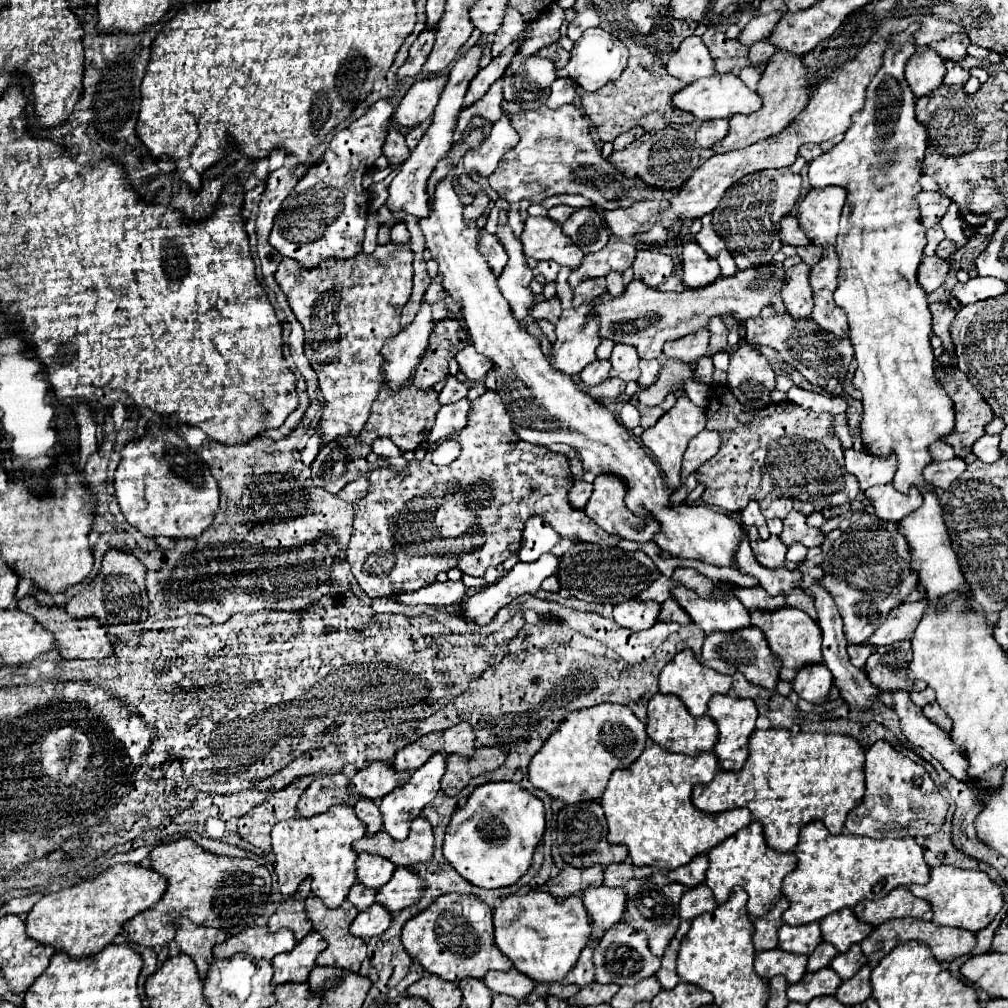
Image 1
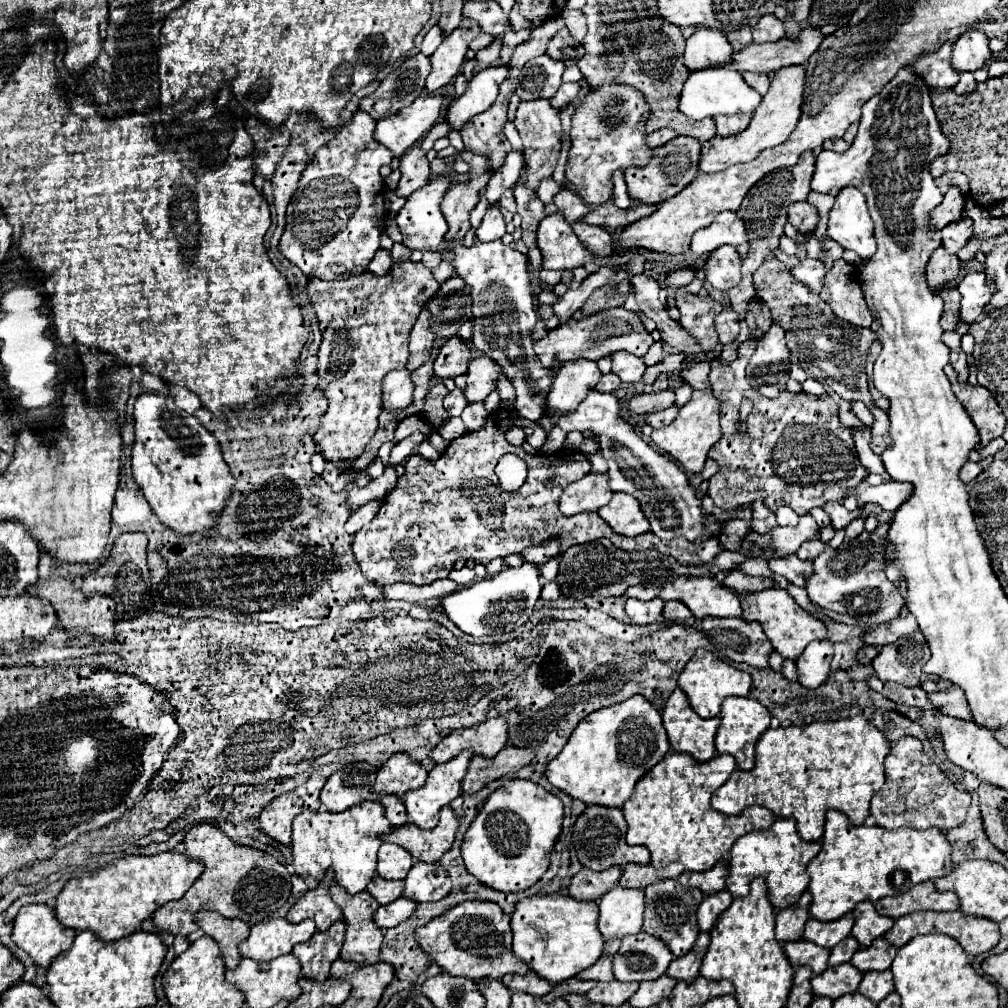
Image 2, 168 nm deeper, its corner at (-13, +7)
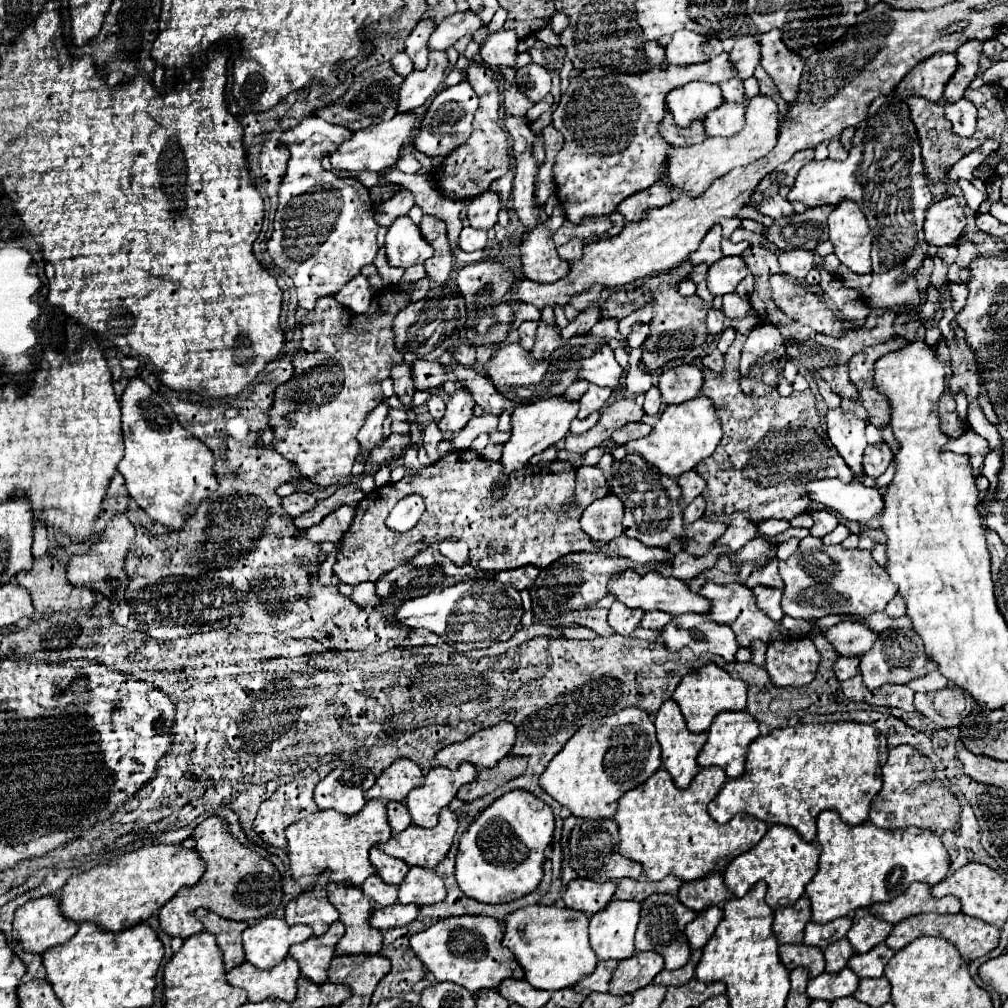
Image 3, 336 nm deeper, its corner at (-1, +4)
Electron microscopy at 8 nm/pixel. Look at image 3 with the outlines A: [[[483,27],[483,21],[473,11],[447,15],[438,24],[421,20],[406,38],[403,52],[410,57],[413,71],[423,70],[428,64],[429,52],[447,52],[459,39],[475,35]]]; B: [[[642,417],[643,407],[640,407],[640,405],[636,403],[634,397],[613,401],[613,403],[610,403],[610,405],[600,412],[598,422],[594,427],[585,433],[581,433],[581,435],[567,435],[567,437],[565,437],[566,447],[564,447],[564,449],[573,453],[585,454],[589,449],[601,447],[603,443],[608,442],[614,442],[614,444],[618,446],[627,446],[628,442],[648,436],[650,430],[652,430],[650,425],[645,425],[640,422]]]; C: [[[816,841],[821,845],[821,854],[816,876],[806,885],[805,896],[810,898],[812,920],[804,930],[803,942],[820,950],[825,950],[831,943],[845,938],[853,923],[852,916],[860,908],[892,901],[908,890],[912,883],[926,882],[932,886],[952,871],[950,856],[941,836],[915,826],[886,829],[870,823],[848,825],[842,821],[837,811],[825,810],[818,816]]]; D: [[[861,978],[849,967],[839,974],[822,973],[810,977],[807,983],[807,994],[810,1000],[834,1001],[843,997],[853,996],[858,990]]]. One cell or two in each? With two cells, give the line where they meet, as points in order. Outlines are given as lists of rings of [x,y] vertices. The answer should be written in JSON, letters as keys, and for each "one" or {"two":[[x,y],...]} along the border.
{"A":{"two":[[436,24],[427,40],[427,49],[429,51]]},"B":{"two":[[639,422],[626,422],[609,437],[610,441]]},"C":{"two":[[851,917],[843,915],[824,923],[812,921]]},"D":"one"}

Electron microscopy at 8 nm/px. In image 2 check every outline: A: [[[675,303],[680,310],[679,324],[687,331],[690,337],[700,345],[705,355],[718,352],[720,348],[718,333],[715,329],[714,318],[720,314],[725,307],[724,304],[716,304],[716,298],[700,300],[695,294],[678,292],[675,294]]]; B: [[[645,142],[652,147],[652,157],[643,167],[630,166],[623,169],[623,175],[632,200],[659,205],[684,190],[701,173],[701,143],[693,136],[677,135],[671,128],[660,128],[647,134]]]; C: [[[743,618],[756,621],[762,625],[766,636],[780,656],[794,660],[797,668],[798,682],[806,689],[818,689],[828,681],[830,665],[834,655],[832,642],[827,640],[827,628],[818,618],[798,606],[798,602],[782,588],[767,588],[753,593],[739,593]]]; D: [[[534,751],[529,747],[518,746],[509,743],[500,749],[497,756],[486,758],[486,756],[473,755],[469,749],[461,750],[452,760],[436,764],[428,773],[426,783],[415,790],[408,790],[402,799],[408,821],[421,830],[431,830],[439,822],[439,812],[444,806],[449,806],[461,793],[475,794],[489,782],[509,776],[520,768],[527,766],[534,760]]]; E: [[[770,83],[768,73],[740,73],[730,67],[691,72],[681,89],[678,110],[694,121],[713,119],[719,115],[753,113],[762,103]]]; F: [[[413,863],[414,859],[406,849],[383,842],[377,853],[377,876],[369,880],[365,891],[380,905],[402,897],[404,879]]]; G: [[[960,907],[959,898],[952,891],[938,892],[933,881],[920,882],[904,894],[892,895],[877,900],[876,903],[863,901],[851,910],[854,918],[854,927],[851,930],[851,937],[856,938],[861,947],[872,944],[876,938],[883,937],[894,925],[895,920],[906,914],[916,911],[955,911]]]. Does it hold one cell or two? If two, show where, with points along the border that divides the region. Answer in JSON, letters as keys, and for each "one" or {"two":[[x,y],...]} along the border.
{"A":"one","B":{"two":[[676,134],[663,144],[651,146]]},"C":{"two":[[826,639],[811,641],[794,660]]},"D":{"two":[[473,755],[467,763],[460,783],[461,792]]},"E":{"two":[[742,73],[743,79],[763,96]]},"F":{"two":[[377,876],[391,879],[398,878],[403,881]]},"G":{"two":[[873,903],[872,905],[877,911],[882,915],[890,916],[894,920]]}}

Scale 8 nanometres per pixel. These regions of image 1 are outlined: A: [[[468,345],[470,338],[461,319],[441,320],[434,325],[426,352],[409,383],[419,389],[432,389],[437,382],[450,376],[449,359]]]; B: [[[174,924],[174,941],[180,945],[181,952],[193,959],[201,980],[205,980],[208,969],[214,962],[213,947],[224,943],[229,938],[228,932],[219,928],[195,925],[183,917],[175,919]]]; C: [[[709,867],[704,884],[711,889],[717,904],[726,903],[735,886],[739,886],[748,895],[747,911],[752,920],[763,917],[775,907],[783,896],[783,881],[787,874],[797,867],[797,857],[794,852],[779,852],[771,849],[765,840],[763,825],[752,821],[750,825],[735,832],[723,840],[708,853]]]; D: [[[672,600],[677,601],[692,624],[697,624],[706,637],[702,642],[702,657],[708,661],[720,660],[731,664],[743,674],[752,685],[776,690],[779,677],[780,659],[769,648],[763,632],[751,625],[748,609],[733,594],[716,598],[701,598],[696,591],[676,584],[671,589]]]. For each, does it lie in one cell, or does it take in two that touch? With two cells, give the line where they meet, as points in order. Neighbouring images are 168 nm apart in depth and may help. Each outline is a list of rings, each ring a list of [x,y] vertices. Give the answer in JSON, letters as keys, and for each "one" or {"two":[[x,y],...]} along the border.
{"A":"one","B":"one","C":"one","D":{"two":[[752,626],[729,631],[713,629],[706,635]]}}

